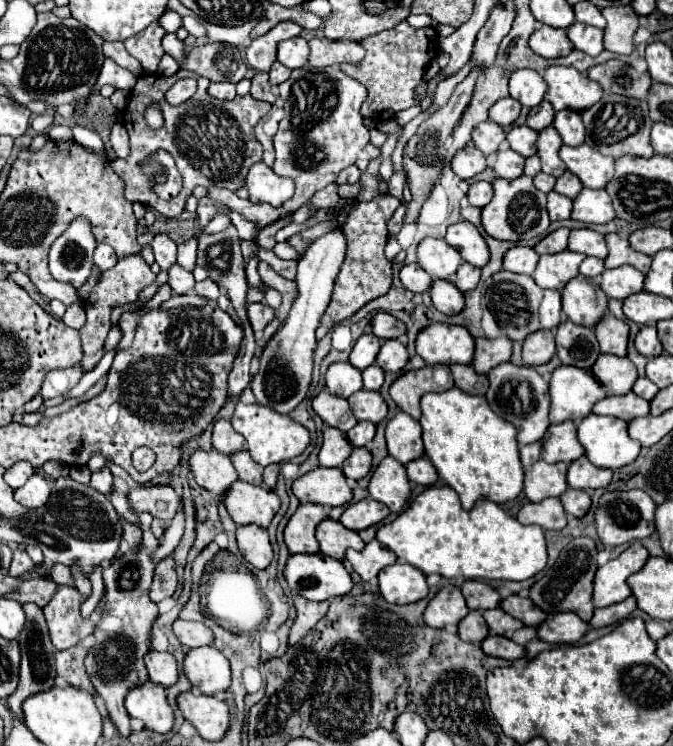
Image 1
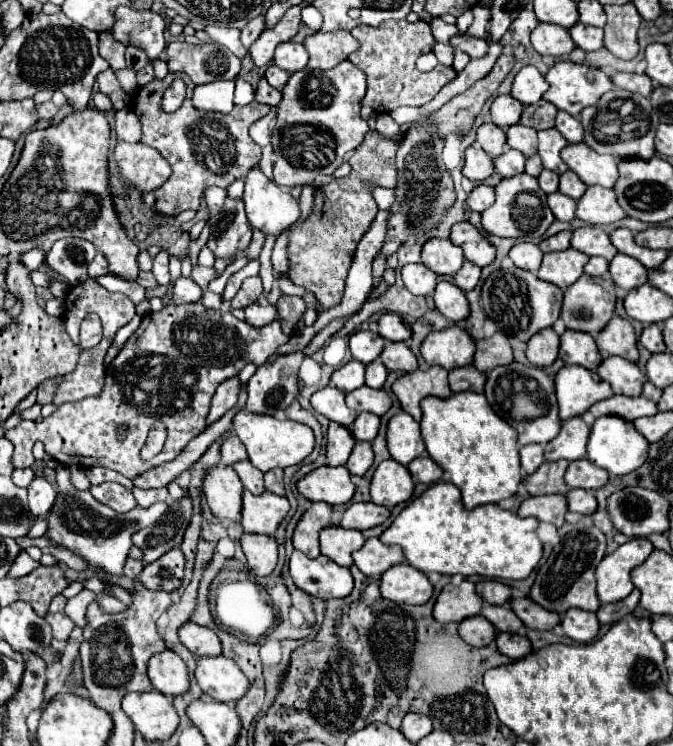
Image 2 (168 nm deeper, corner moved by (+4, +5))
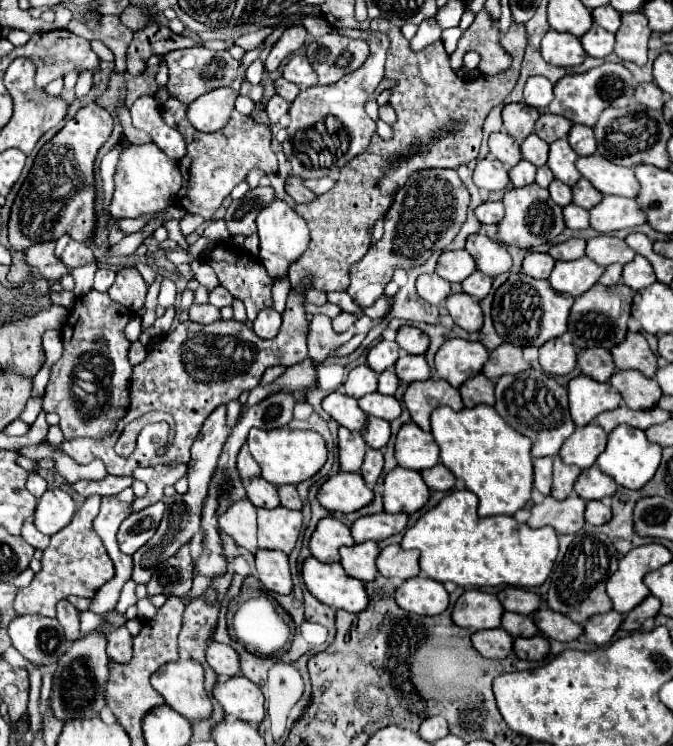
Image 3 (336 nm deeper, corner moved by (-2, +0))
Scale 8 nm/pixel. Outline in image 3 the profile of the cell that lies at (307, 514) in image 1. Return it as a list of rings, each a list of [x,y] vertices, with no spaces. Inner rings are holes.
[[[325,517],[319,521],[315,533],[311,535],[309,547],[313,557],[325,563],[337,563],[339,561],[339,549],[341,547],[355,545],[351,531],[347,525],[343,525],[335,517]]]

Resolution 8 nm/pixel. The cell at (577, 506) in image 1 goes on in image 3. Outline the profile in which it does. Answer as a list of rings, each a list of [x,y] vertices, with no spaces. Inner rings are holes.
[[[589,501],[585,509],[585,521],[591,525],[605,525],[611,521],[611,507],[607,501]]]

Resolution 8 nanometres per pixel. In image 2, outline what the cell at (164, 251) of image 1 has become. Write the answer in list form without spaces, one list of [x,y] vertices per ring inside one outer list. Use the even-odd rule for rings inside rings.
[[[161,250],[155,258],[153,258],[153,276],[157,278],[159,284],[169,284],[169,252]]]

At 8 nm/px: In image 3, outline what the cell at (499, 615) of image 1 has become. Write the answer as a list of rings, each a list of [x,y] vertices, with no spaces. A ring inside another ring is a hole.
[[[505,613],[503,621],[501,621],[501,627],[513,637],[533,637],[533,635],[539,633],[533,617],[519,615],[519,613]]]

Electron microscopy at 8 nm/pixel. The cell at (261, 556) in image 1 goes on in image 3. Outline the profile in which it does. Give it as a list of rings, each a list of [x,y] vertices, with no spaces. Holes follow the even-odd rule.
[[[261,549],[255,555],[255,561],[257,561],[259,579],[269,591],[275,591],[279,595],[287,595],[293,591],[289,557],[285,553]]]

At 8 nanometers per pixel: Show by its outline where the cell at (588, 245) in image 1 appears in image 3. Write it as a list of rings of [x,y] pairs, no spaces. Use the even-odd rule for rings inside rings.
[[[599,235],[587,241],[587,257],[595,263],[607,267],[613,263],[629,263],[635,259],[635,251],[629,249],[629,245],[623,239],[611,237],[611,235]]]

